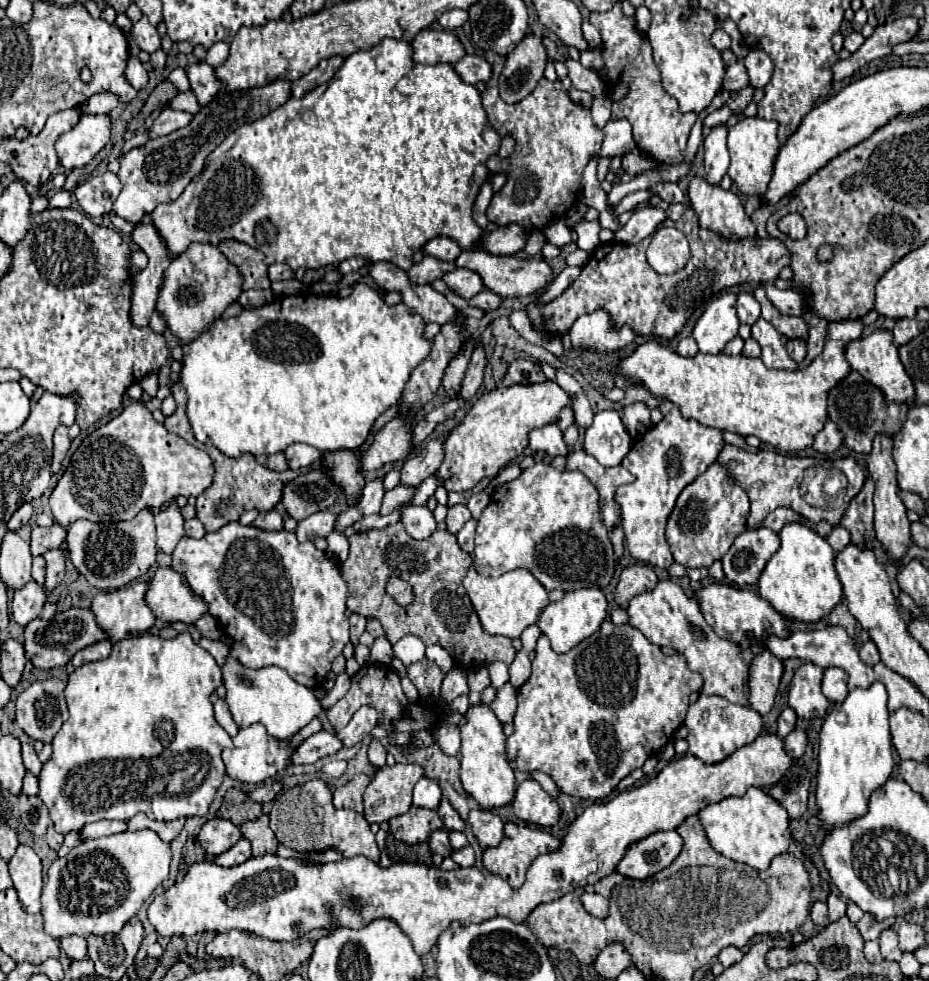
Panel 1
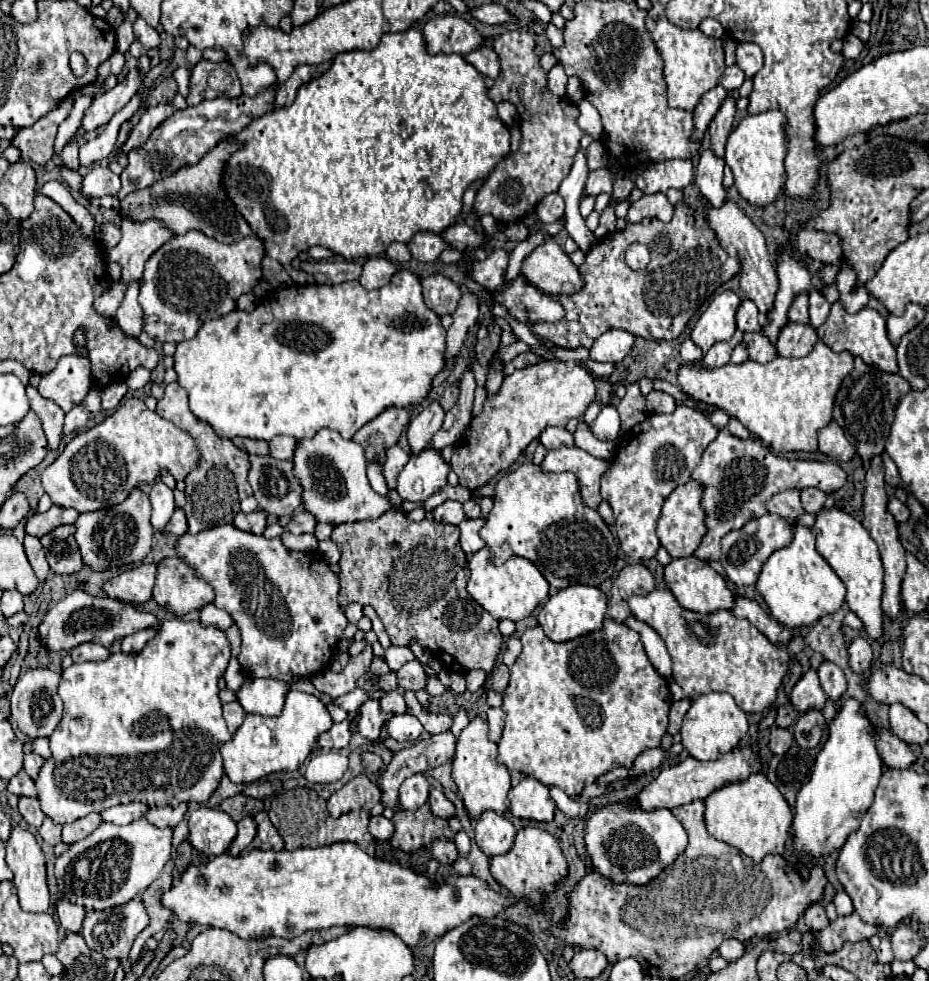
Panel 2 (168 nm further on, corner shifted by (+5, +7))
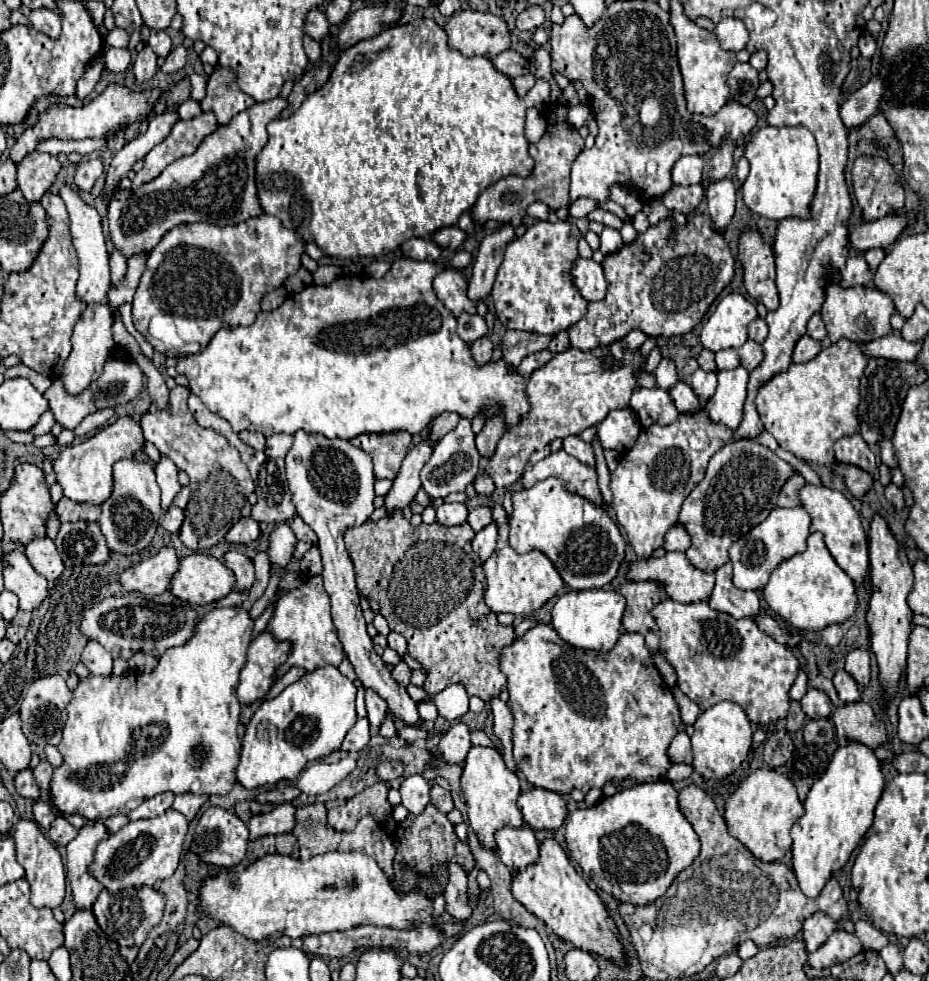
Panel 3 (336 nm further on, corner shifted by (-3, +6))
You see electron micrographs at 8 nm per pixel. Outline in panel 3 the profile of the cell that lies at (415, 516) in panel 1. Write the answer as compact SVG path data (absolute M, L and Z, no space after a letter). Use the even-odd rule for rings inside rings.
M299 430L293 436L293 446L285 456L285 472L289 480L289 488L293 492L293 502L297 506L297 514L309 524L319 538L319 552L323 558L323 582L325 592L331 598L331 616L339 632L339 640L343 644L345 656L355 668L357 678L361 680L365 690L375 690L387 704L389 710L399 716L409 726L419 726L421 718L417 714L417 704L409 698L407 690L401 688L387 664L381 660L377 652L373 652L373 640L367 634L365 620L359 606L359 592L355 586L355 570L343 546L343 532L349 526L361 526L373 514L373 460L371 456L353 446L349 440L335 438L329 440L321 434L309 434Z

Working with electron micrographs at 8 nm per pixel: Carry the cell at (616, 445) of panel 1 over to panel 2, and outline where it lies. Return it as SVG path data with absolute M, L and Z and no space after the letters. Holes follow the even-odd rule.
M607 405L601 409L601 413L595 419L595 425L591 429L591 433L601 439L601 441L619 441L619 431L621 431L621 421L619 421L619 413L613 405Z

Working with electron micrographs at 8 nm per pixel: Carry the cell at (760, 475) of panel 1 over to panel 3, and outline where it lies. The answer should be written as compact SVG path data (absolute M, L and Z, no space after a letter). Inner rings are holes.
M749 438L725 444L709 460L705 478L685 498L679 514L679 522L689 528L689 534L693 536L693 546L689 552L685 552L691 564L709 572L725 564L729 560L729 546L769 516L769 512L777 506L777 496L783 484L795 472L797 470L791 464L777 458L769 448Z

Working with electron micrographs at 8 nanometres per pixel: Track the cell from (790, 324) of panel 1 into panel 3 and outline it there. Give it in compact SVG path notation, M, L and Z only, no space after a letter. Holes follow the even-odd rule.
M745 228L739 234L739 260L745 270L745 290L761 304L767 306L767 310L777 310L779 306L779 294L775 288L775 256L773 248L763 240L763 234L757 228Z

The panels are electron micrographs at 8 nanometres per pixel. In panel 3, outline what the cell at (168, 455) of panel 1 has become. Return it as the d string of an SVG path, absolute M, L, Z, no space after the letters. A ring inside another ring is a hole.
M123 416L111 426L97 432L95 436L87 438L85 442L67 446L53 462L53 472L57 476L57 482L63 488L65 498L79 504L85 502L85 504L101 506L113 492L113 464L117 460L135 458L143 450L145 450L145 438L143 438L141 424L131 416Z

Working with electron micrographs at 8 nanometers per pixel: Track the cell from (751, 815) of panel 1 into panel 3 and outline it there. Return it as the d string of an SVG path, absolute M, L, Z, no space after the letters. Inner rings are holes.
M759 768L751 772L739 788L729 794L725 802L725 824L733 838L737 838L741 844L745 844L755 858L761 862L775 862L785 856L785 852L791 848L791 826L803 816L803 804L797 798L795 784L771 770L771 768Z

